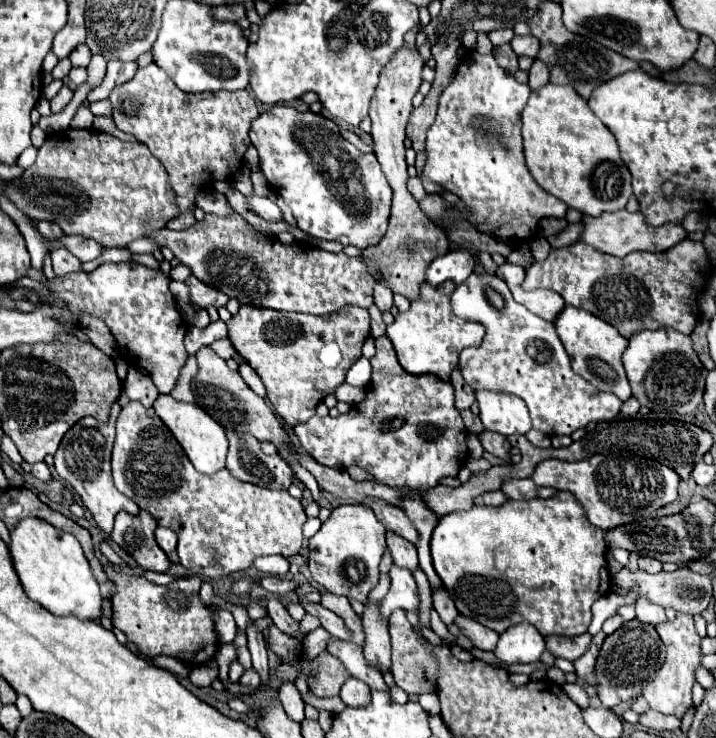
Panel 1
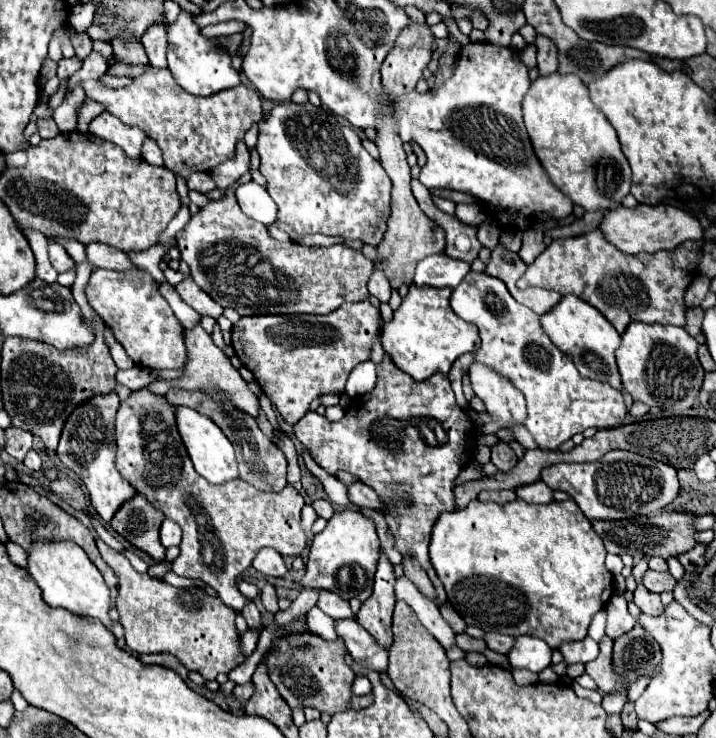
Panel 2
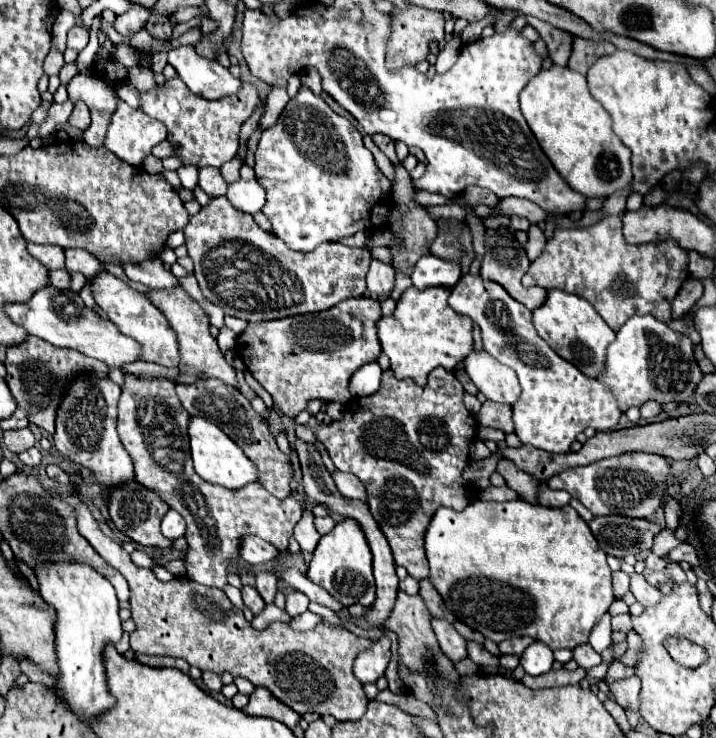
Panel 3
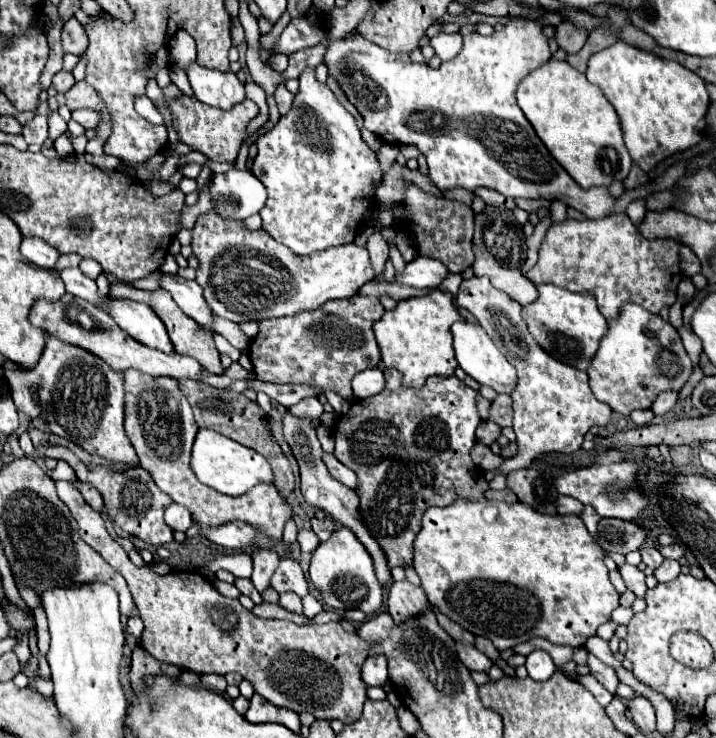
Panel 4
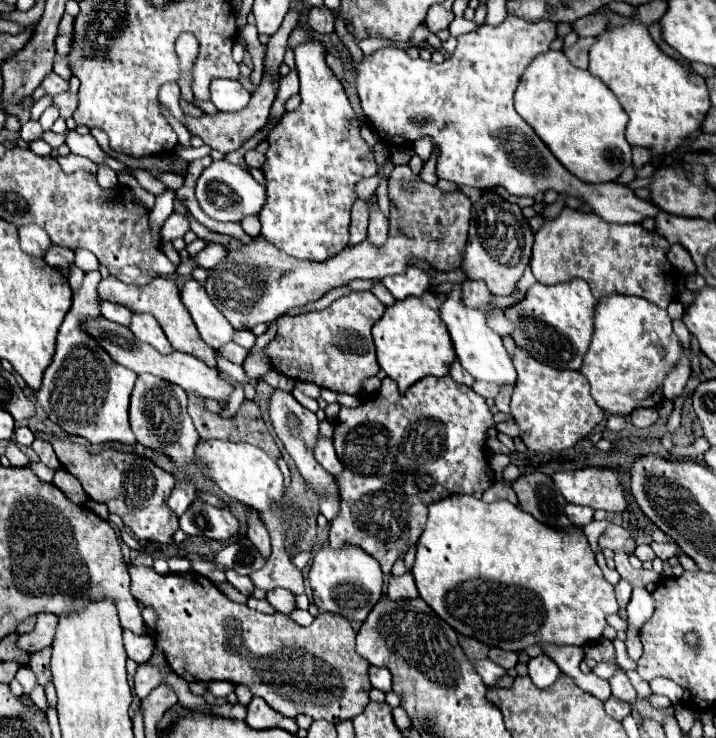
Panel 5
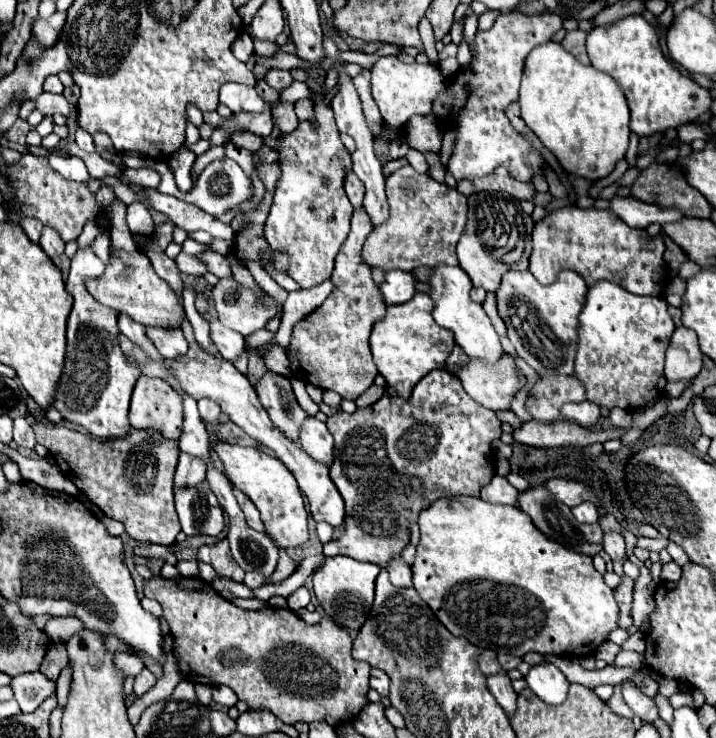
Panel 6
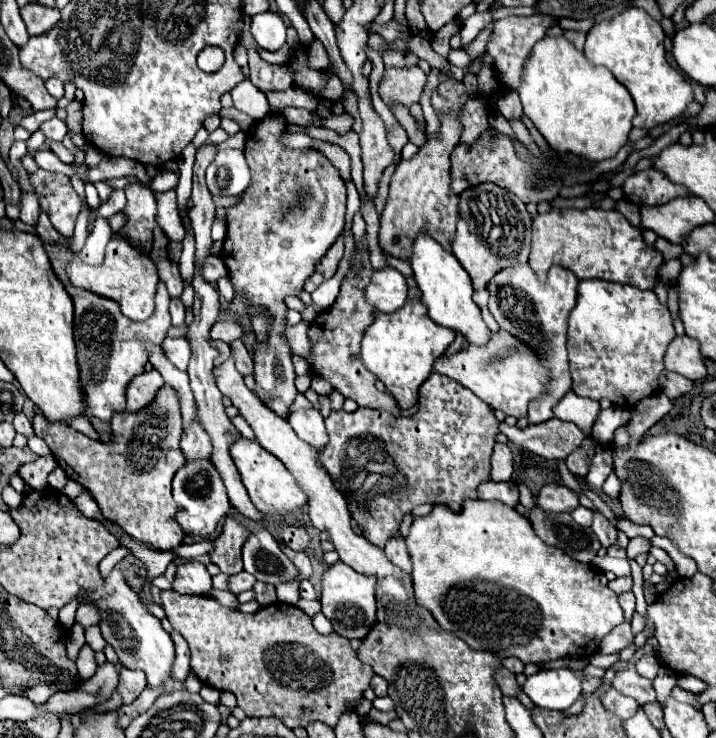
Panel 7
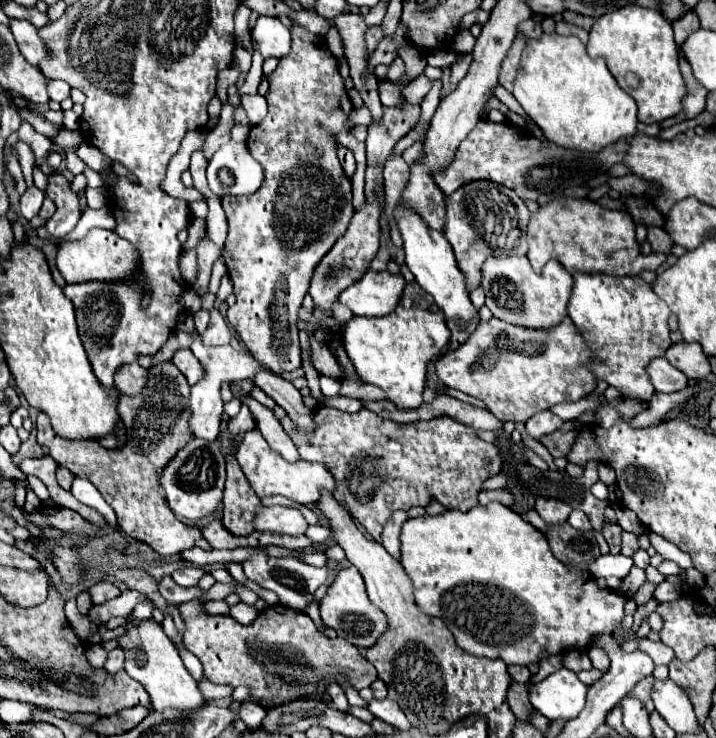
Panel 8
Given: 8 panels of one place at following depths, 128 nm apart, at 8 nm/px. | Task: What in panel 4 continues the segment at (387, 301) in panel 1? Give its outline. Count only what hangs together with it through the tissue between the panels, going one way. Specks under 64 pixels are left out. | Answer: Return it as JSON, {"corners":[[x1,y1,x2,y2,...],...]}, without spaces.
{"corners":[[378,226,374,228,374,234,368,238,366,248,368,248,368,252,370,252,374,272,376,272,376,274,382,274,384,264,386,264,386,260,388,260,388,242,384,240,382,230,380,230]]}

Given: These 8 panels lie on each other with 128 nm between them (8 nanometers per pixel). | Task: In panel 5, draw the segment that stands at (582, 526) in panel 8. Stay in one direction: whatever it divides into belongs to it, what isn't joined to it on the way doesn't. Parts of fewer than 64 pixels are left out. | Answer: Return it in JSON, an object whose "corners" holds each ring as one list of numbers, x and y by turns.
{"corners":[[568,504,566,506,566,514,568,514,568,518,570,518,570,522,572,524,576,524,576,526,586,526,588,522,592,522,592,518,594,518,594,510,592,508,588,508,588,506,576,506,576,504]]}

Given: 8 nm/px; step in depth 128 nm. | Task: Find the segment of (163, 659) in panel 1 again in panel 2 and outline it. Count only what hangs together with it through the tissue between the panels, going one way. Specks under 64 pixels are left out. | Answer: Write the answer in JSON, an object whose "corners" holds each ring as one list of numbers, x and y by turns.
{"corners":[[140,654,138,656,144,664,158,664,158,666,164,666,164,668,172,668,174,672,178,672,184,680,188,678,188,670,180,664,180,660,172,654]]}

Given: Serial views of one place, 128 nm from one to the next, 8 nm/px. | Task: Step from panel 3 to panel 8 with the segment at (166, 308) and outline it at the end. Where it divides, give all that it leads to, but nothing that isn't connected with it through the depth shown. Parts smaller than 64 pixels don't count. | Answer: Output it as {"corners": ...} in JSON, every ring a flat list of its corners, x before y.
{"corners":[[92,228,82,240,62,242,58,246,56,264,68,284,88,282,88,280,112,280,114,282,114,280,124,280,130,274,134,274,136,264,140,264,140,258,138,258,136,248,128,240,120,238,116,232,104,230,104,228]]}

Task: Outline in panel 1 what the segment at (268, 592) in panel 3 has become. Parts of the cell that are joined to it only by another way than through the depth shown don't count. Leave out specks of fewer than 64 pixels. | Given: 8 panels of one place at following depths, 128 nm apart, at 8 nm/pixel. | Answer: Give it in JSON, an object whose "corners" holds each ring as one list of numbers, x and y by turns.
{"corners":[[270,598,266,604,266,610,270,614,270,618,274,620,274,624,284,632,284,634,294,634,298,630,298,624,290,618,290,614,286,612,286,608,282,606,282,602,278,598]]}

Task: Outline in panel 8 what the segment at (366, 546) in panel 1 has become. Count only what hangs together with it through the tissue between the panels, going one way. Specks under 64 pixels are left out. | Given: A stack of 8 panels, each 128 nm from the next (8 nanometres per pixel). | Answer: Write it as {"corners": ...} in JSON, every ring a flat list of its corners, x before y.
{"corners":[[348,566,342,568,336,576,336,580,330,584,328,594,320,600,320,616,328,628,334,628,340,638,346,638,358,648,370,648,376,644,376,640,384,634,388,628,386,616,368,600,364,578,358,572,358,568]]}

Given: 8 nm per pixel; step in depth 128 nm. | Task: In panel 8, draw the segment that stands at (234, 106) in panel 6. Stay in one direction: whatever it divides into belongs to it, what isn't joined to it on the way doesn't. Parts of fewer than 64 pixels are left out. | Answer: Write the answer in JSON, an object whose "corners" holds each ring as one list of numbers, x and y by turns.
{"corners":[[242,94,240,100,242,100,242,106,246,108,246,114,248,114,248,120,250,120,252,126,260,124,266,118,268,106,266,106,266,98,264,96,260,96,260,94,254,94,254,96]]}

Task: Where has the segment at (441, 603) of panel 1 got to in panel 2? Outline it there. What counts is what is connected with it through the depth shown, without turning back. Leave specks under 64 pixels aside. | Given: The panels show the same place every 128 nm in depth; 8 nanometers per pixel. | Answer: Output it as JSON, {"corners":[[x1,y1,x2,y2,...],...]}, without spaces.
{"corners":[[442,604,440,606,440,612,442,612,442,616,444,616,444,620,452,626,452,630,456,632,456,634,462,634,464,630,466,630,466,624,464,624,464,620,456,614,456,610,452,608,452,606,446,606,446,604]]}

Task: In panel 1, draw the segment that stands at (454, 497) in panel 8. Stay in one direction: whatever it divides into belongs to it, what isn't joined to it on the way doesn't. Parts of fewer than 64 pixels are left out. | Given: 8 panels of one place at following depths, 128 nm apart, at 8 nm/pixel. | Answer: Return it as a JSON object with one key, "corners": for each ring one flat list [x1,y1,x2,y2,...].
{"corners":[[386,336,376,338,376,356,370,362,372,382,362,402,354,404,350,412,340,414,338,418,312,416,308,422,294,426,294,434,302,448,324,466,360,466,370,472,376,482,410,490,408,498,400,500,400,506,418,530,416,550,420,568,428,576,430,586,440,590,442,582,434,572,430,558,430,534,440,518,430,514,428,504,422,500,422,492,438,486,446,476,456,476,468,458,466,428,454,406,454,388,434,374,408,374,398,364,392,342]]}

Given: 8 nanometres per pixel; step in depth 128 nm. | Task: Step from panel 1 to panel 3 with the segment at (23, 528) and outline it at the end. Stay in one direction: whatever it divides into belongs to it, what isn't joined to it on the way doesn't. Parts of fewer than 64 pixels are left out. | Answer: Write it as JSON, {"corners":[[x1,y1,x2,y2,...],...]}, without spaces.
{"corners":[[54,562,36,568,40,594,48,606,56,610,56,658,58,658,58,690,68,706,84,716,98,718,108,712,116,698,112,698,106,682,104,650,122,638,118,616,118,598,110,582,96,570,80,562]]}

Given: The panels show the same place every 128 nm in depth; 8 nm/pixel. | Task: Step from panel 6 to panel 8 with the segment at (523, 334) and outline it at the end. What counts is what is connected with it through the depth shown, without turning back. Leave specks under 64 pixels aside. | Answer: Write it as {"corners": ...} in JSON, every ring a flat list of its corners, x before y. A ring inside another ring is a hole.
{"corners":[[492,256,482,266,480,286,486,292,486,306,496,318,528,328,554,328,560,318,566,316,572,276,556,260,550,260,546,264,546,270,536,274,526,256],[538,412,538,414,534,414,524,426,526,426,526,434,528,434,530,438,540,440,540,438,552,434,554,430,558,430,562,424,564,424,564,422,562,422,558,416,554,416,552,412]]}

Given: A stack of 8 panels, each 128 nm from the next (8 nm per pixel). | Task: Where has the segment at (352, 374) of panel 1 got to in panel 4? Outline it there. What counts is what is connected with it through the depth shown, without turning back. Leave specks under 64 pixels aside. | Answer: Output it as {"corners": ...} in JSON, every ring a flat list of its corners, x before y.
{"corners":[[368,368,360,374,356,374,352,380,352,390,358,400,378,394,382,388,384,388,384,374,378,368]]}

